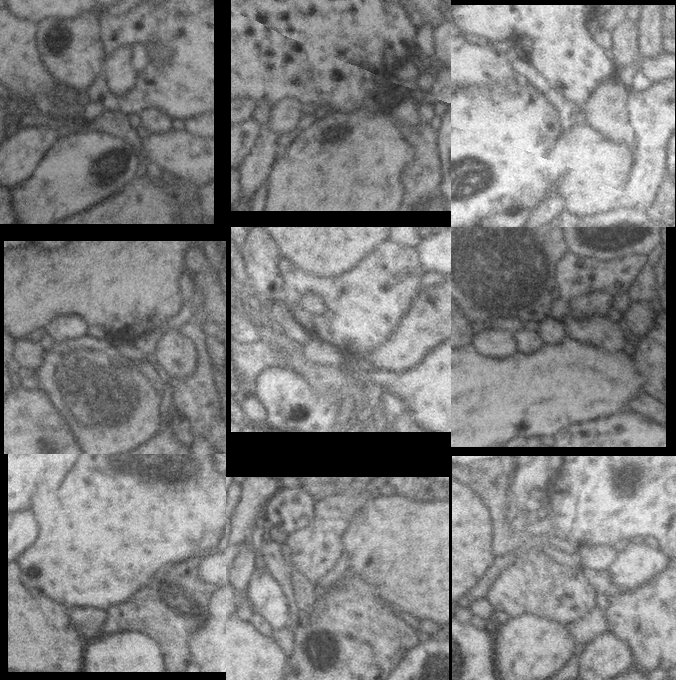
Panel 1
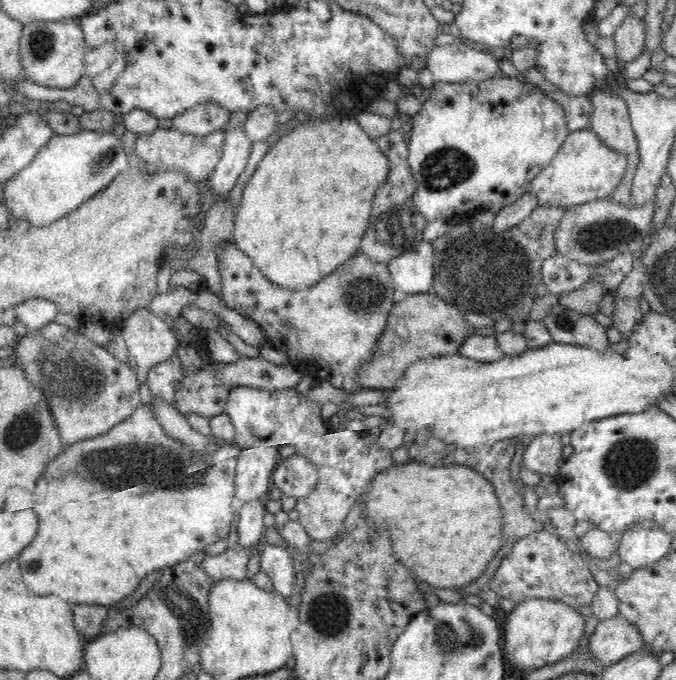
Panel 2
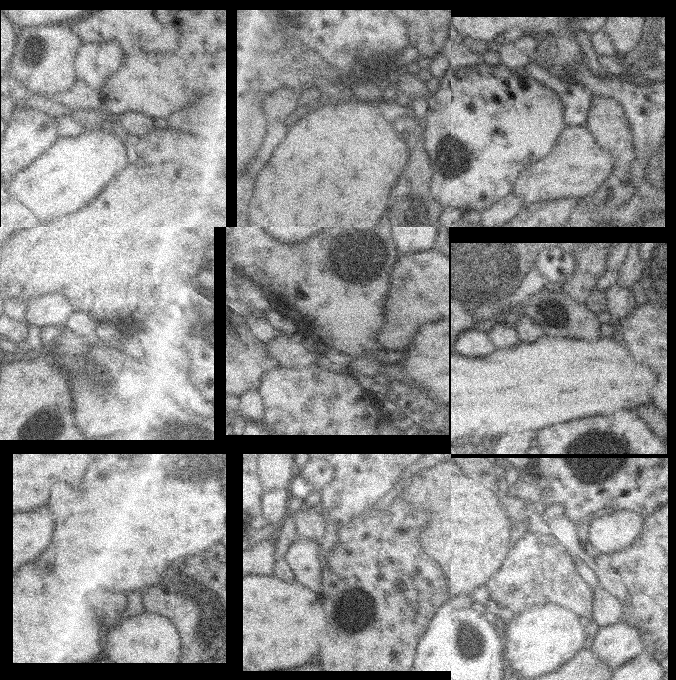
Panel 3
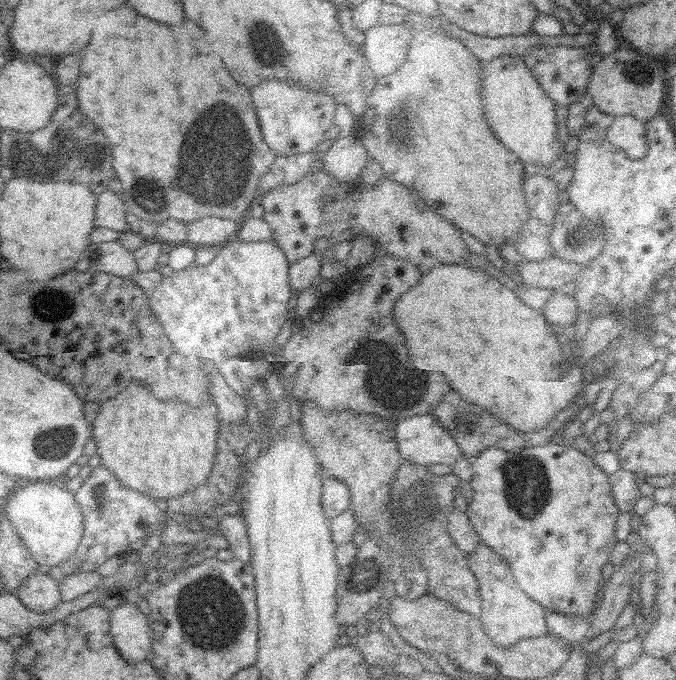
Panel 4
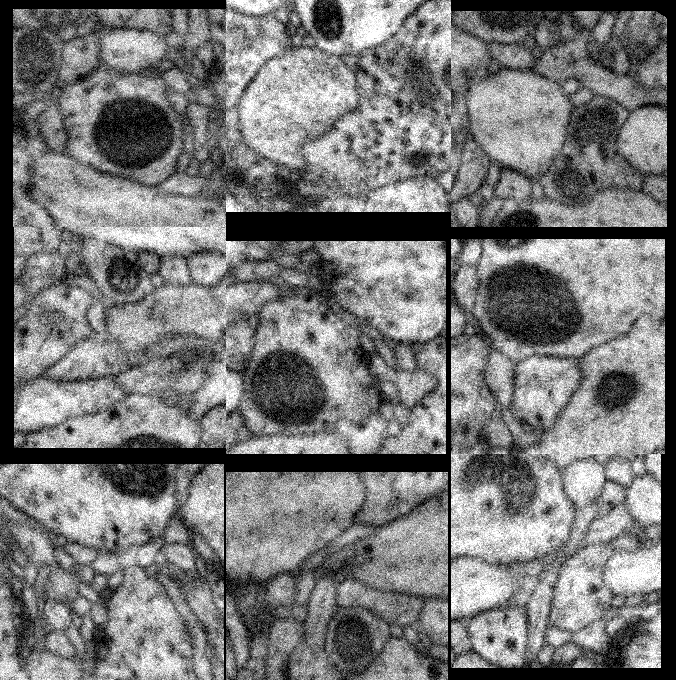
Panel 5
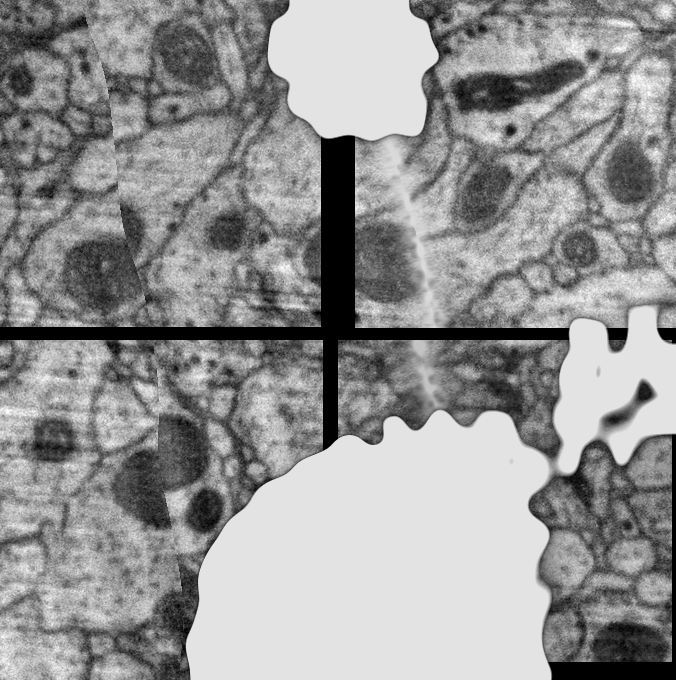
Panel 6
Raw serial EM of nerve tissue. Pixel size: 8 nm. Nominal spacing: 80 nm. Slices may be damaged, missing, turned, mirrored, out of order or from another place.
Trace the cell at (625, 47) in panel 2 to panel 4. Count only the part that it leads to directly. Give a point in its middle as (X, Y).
(648, 675)

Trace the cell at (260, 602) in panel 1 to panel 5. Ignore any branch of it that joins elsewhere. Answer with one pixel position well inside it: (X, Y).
(475, 163)

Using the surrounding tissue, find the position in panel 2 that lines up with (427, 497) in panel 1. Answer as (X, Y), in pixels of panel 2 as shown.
(431, 464)

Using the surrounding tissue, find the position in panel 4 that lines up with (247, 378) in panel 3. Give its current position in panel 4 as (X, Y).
(279, 229)

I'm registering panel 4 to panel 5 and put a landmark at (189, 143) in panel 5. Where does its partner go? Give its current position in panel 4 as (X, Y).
(205, 558)

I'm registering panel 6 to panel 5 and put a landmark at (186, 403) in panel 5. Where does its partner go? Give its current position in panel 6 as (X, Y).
(471, 160)

